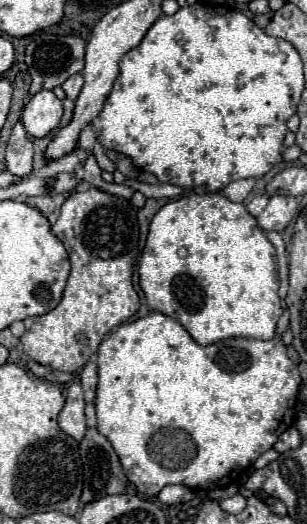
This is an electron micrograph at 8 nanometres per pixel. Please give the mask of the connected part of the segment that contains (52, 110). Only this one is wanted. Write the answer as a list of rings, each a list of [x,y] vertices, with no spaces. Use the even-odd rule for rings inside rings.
[[[39,91],[25,103],[21,121],[25,125],[25,131],[31,137],[41,139],[41,137],[49,135],[59,125],[61,115],[63,115],[63,105],[55,97],[55,93]]]

